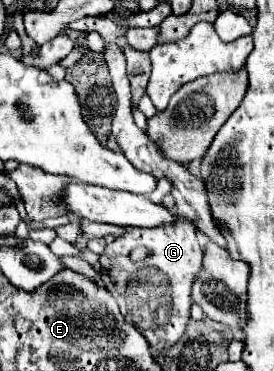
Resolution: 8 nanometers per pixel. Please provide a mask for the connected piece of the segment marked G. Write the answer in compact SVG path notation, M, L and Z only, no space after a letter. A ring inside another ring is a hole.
M175 214L175 224L161 224L159 228L125 228L125 234L107 244L99 258L105 288L117 300L123 318L147 338L151 348L171 348L183 336L189 322L191 286L203 260L203 250L195 232L197 226L193 220ZM137 246L149 248L149 256L133 262L129 254Z

